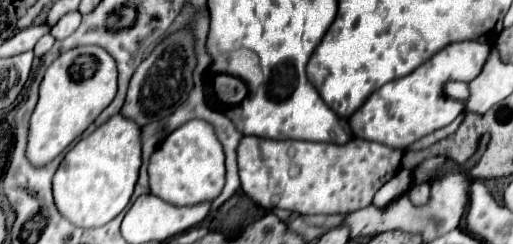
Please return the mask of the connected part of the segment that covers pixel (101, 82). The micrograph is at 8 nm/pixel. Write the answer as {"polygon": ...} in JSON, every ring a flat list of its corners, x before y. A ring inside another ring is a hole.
{"polygon":[[96,45,74,47,62,53,46,71,40,85,40,101,30,119,28,133,28,159,32,165,40,167,50,163,60,155,76,137,80,137,88,125,112,103,118,85,116,85,116,61]]}

